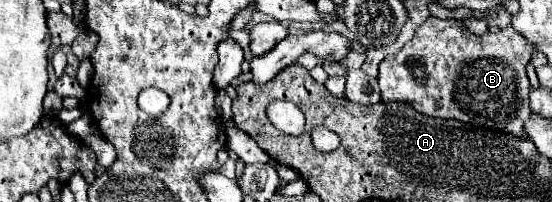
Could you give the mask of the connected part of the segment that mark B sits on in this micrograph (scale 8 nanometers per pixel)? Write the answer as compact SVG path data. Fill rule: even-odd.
M428 18L414 34L414 38L396 54L380 62L378 84L382 92L382 102L406 102L416 112L434 118L452 118L466 124L484 124L490 130L502 130L514 138L528 138L524 122L530 118L530 82L526 76L528 60L534 52L532 44L526 44L518 32L510 26L494 34L476 36L466 32L458 20Z

